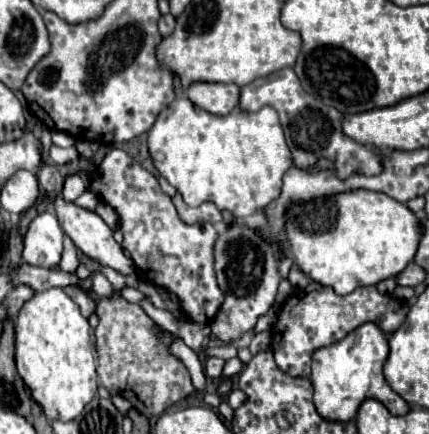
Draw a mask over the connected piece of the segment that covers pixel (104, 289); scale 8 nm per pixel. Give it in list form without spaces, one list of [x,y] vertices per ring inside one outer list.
[[[95,271],[95,273],[91,275],[91,279],[93,279],[93,289],[95,289],[95,293],[99,293],[99,295],[103,295],[103,297],[111,295],[113,287],[111,287],[111,283],[107,281],[107,277],[105,277],[103,273]]]

